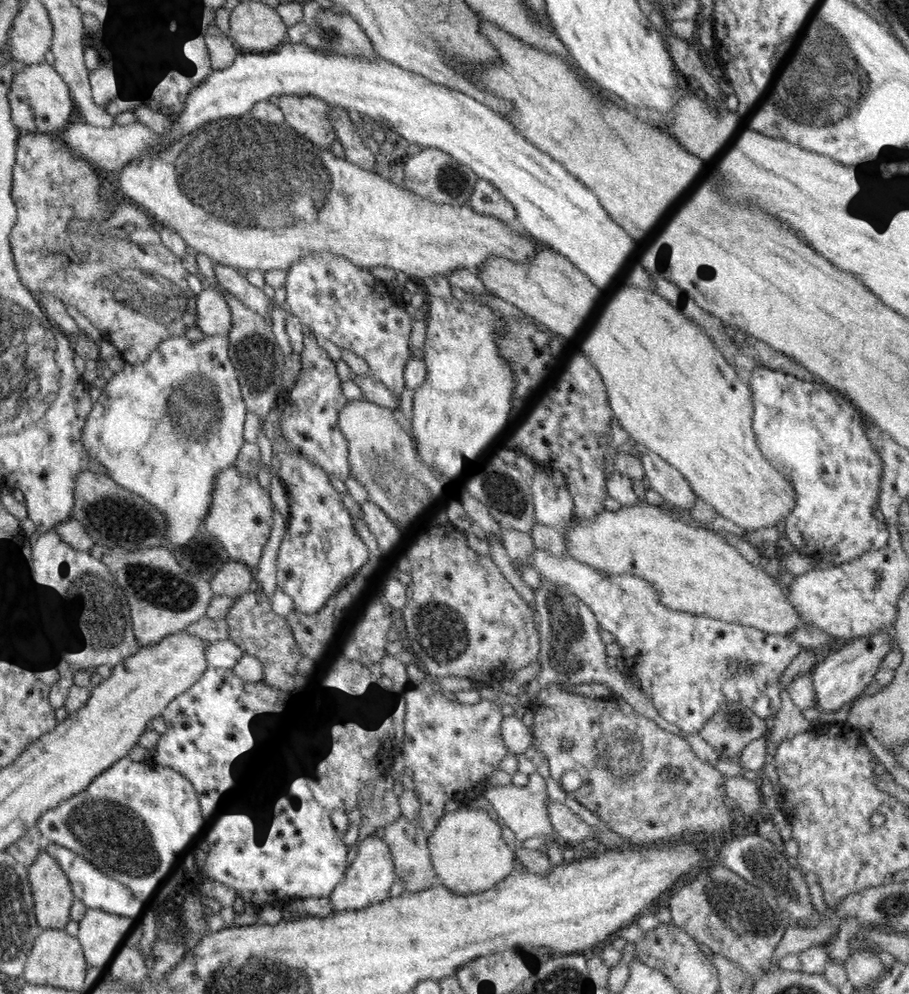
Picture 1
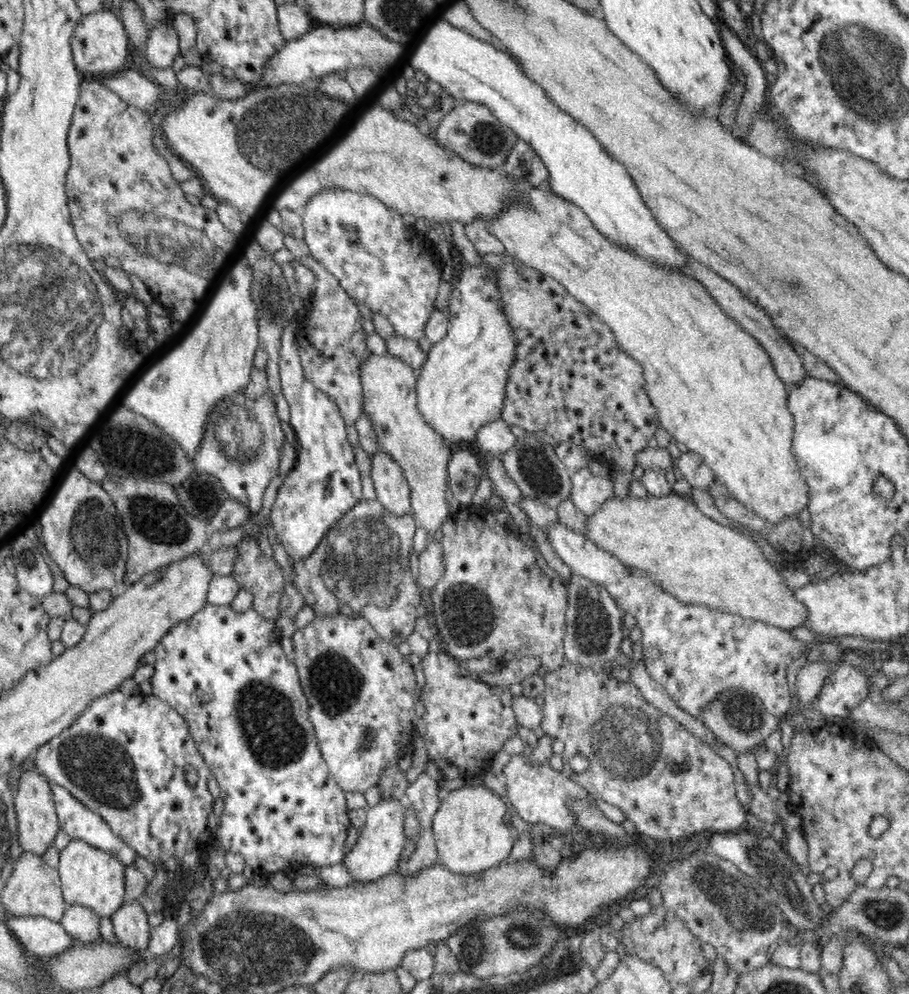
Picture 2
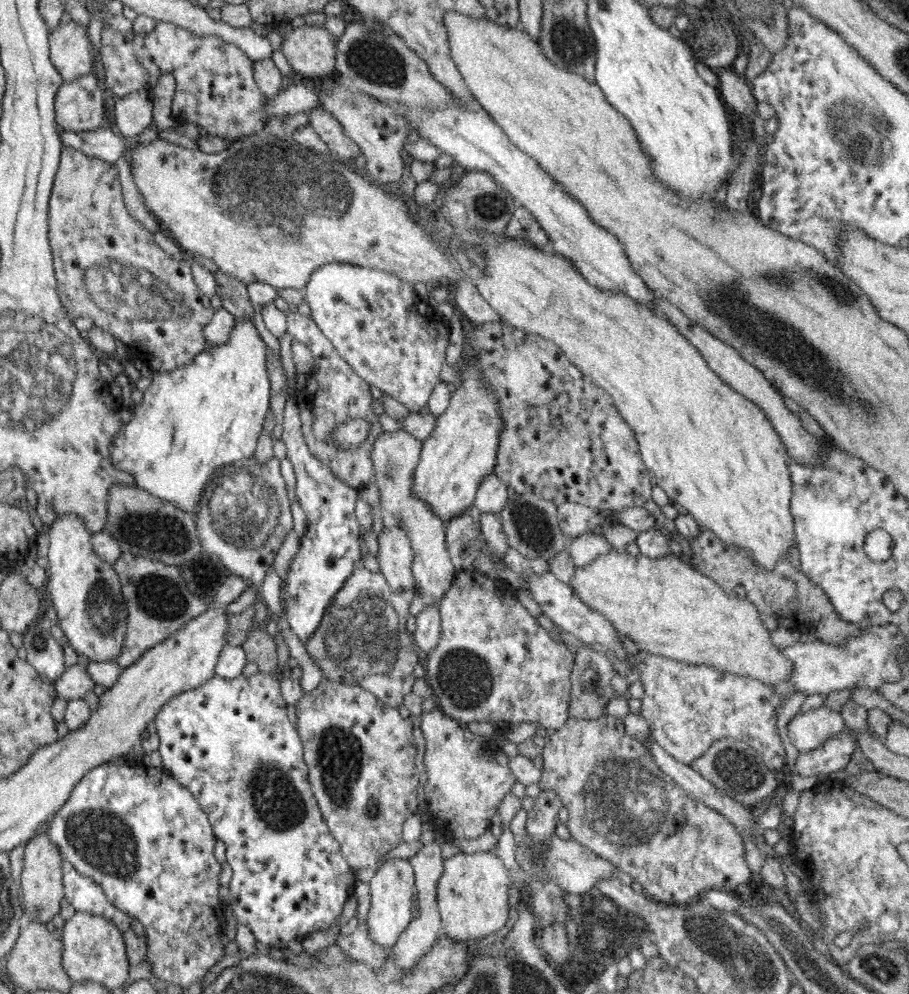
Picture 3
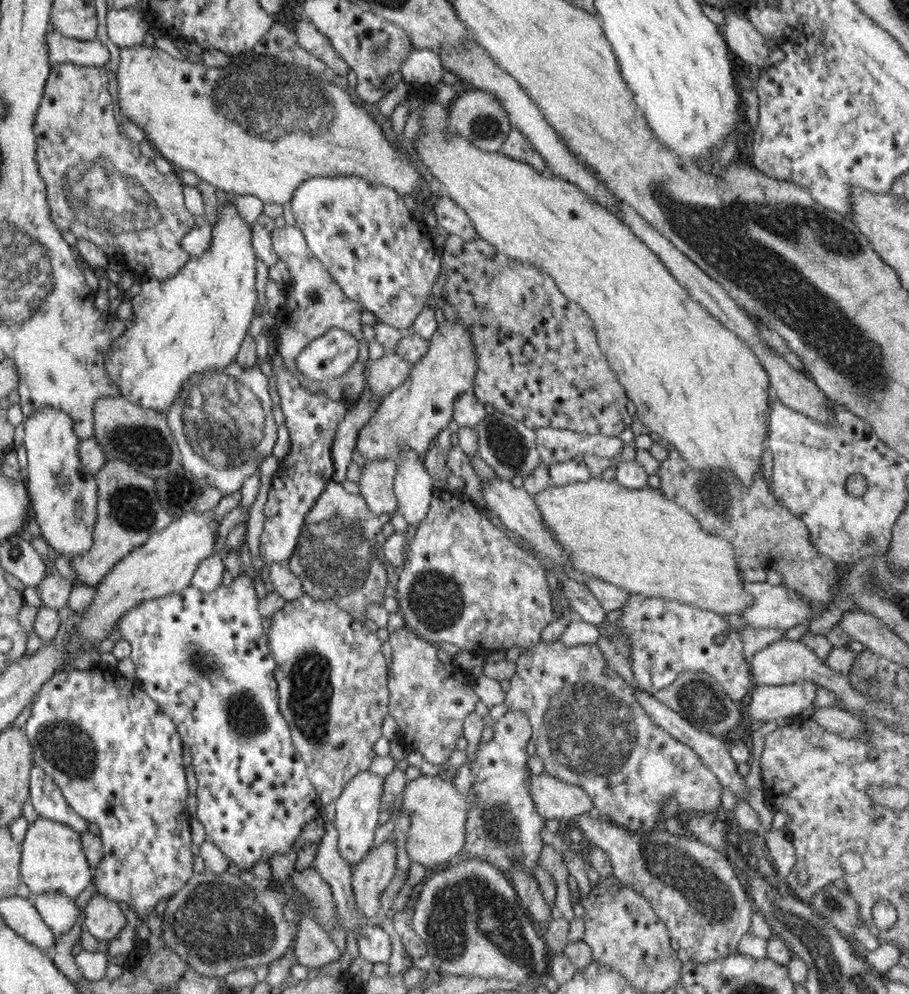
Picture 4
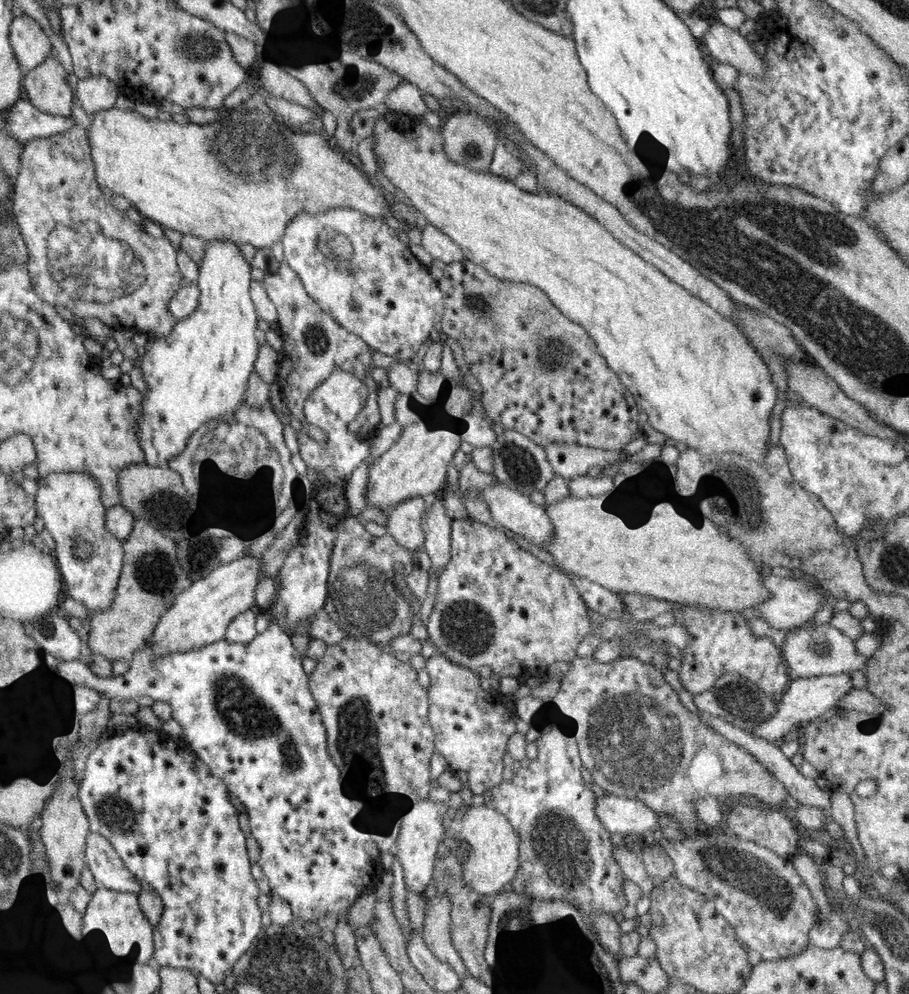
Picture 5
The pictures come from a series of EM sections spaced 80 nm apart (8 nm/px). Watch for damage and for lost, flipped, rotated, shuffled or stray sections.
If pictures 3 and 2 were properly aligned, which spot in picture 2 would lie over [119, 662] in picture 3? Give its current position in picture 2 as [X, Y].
[113, 586]

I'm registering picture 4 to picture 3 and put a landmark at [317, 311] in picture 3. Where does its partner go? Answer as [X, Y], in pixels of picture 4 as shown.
[305, 228]

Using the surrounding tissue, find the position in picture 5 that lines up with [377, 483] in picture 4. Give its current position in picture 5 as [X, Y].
[399, 518]

